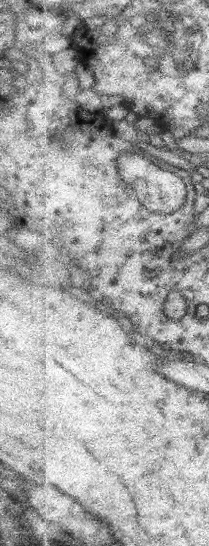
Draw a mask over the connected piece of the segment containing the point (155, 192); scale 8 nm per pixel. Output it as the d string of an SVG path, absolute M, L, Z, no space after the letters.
M125 152L118 164L120 174L126 182L134 187L140 201L149 211L171 214L179 211L185 205L186 199L189 197L187 181L171 171L161 169L155 162L146 159L145 153Z

